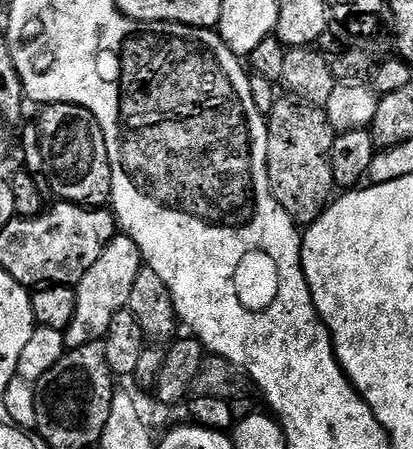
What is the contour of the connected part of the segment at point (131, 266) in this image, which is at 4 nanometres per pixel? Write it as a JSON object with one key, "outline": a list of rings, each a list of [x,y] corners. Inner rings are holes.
{"outline":[[[117,235],[98,255],[98,263],[82,275],[80,284],[75,286],[76,314],[63,330],[64,344],[68,349],[86,347],[86,343],[99,341],[106,336],[114,315],[127,310],[130,290],[134,288],[134,279],[138,279],[138,271],[142,268],[142,258],[134,239]]]}

